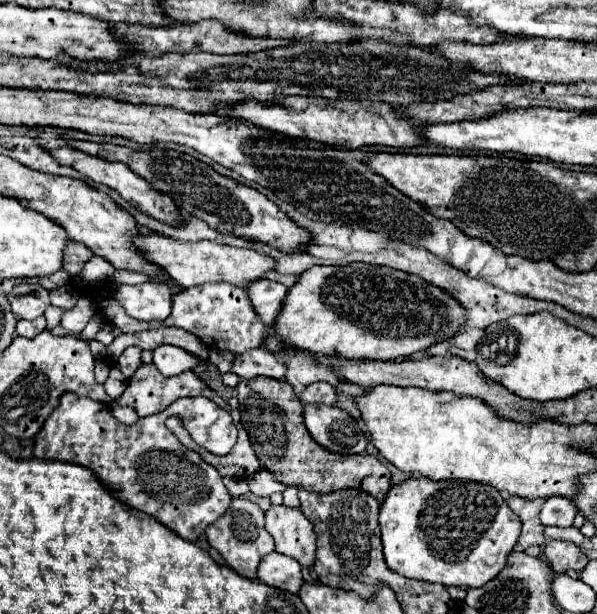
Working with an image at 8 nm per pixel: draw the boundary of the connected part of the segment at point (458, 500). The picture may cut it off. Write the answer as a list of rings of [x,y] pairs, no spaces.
[[[412,477],[400,485],[394,485],[380,507],[378,523],[382,533],[384,557],[390,569],[408,579],[440,583],[446,587],[456,585],[464,589],[482,587],[500,573],[522,529],[520,517],[508,507],[508,503],[494,487],[464,479],[432,481],[424,477]]]

